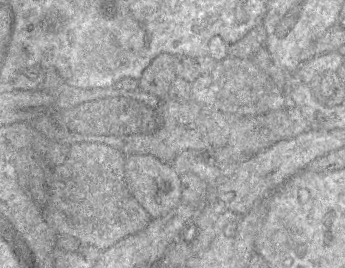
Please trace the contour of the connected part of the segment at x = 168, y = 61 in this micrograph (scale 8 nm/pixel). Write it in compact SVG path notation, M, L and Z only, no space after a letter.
M161 53L143 71L139 88L158 97L168 97L169 89L176 78L175 56Z

